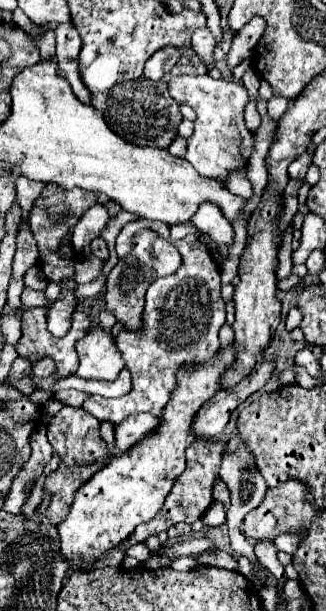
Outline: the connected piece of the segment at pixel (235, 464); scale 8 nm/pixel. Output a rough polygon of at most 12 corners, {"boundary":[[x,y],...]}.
{"boundary":[[243,439],[221,463],[231,491],[227,527],[231,549],[253,555],[241,533],[245,515],[267,491],[255,455]]}

